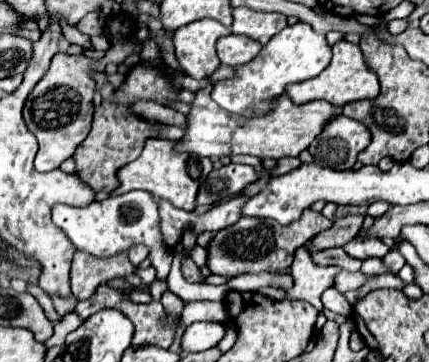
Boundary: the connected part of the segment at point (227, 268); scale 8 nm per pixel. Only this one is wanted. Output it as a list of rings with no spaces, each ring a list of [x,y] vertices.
[[[306,210],[300,220],[282,226],[276,220],[262,218],[240,218],[234,226],[216,232],[210,248],[208,248],[208,268],[214,274],[222,276],[238,276],[246,272],[276,272],[292,264],[294,250],[310,242],[322,230],[328,230],[332,220],[324,218],[320,212]]]

